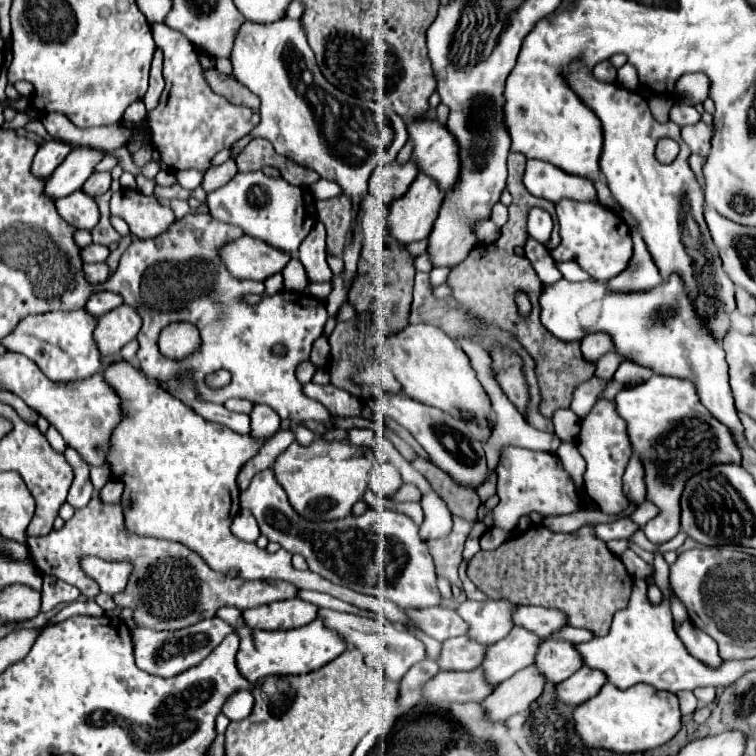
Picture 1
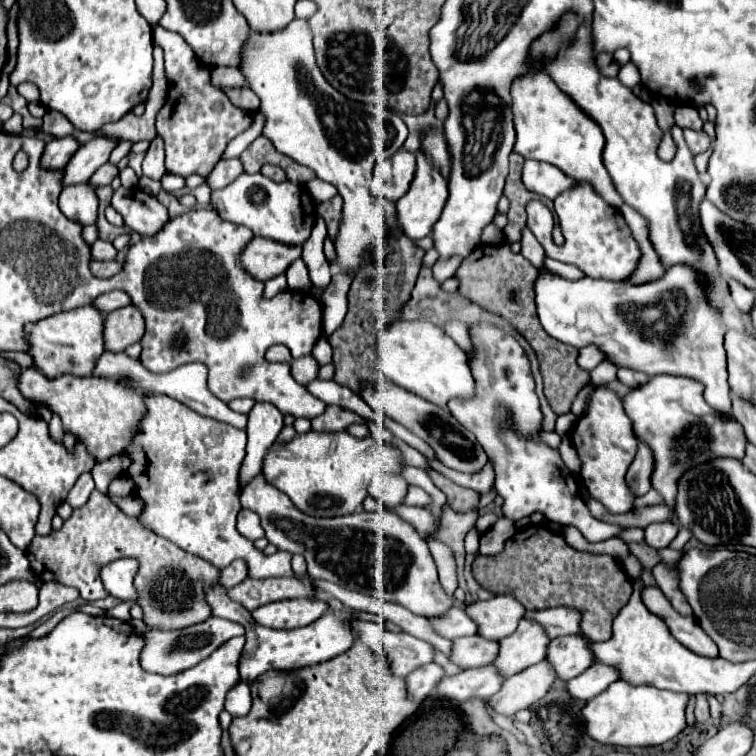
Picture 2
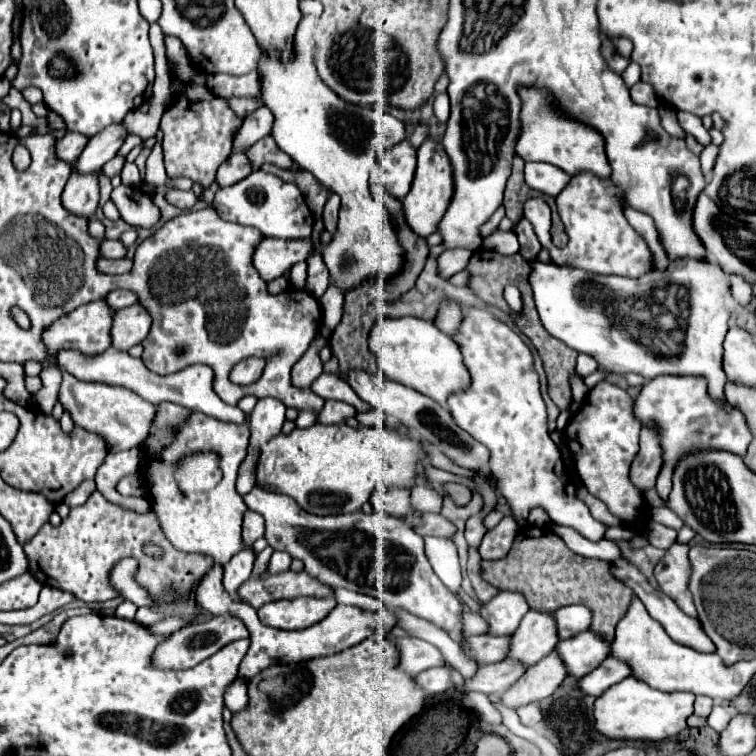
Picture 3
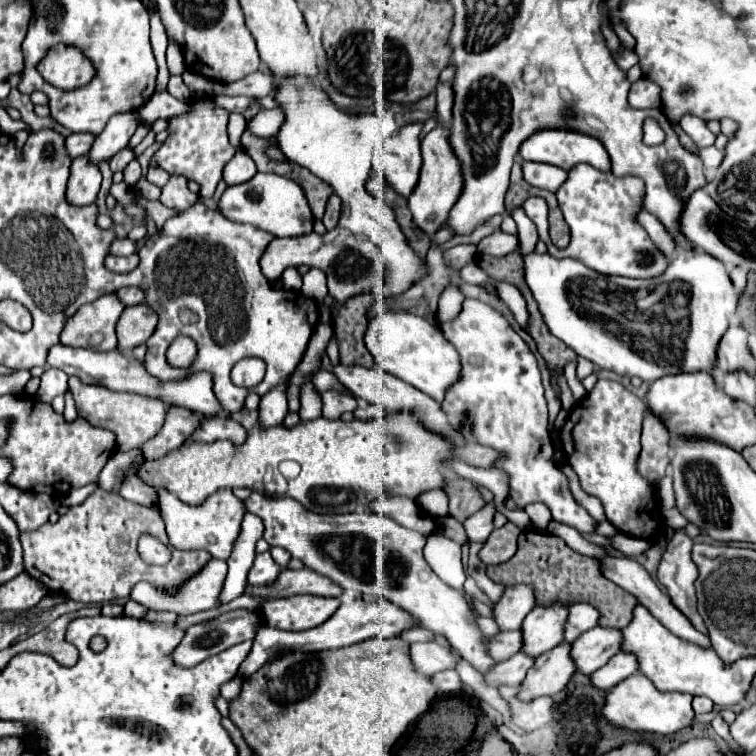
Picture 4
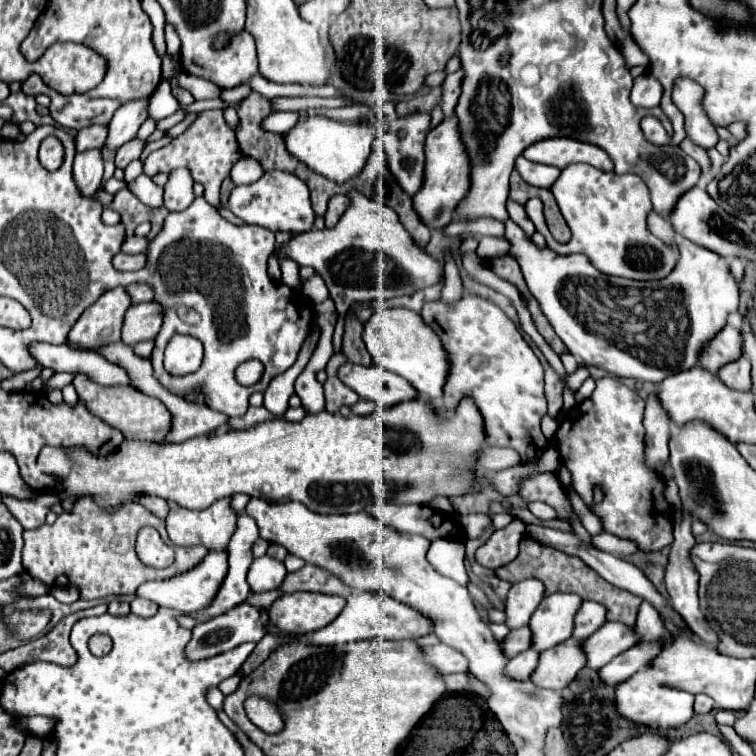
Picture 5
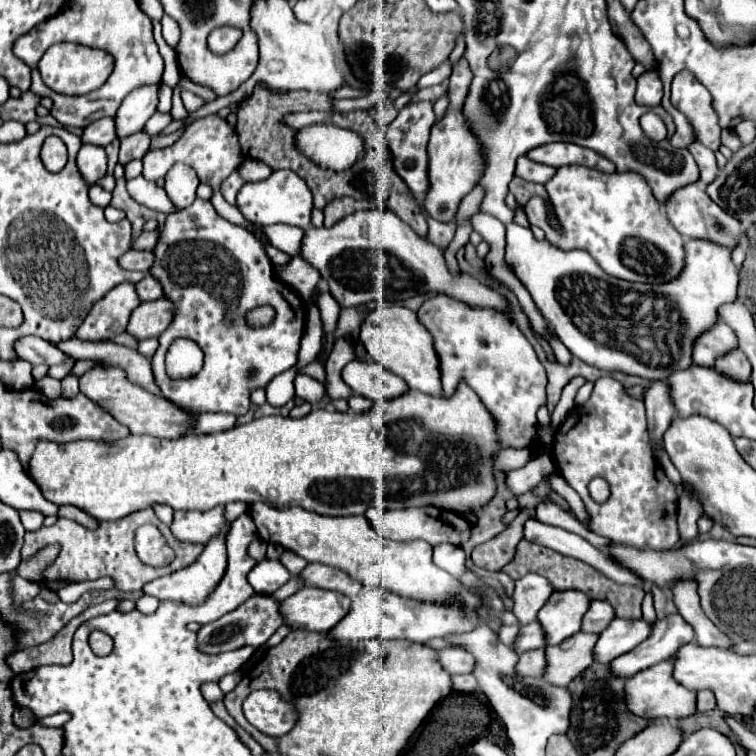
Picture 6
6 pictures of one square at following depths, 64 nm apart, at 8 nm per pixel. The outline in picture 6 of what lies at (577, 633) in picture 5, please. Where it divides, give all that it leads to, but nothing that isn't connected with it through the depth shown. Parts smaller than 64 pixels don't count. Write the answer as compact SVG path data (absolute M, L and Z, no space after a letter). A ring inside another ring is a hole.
M592 600L590 608L586 610L586 616L582 618L582 632L602 632L610 622L614 620L614 610L604 600Z

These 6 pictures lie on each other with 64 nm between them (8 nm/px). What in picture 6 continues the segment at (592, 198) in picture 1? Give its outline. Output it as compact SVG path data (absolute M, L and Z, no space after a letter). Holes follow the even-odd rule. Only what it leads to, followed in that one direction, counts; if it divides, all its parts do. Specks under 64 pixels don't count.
M526 156L518 158L518 176L524 180L536 182L536 184L546 184L548 180L552 180L554 172L556 172L556 168L552 168L552 166L532 162Z

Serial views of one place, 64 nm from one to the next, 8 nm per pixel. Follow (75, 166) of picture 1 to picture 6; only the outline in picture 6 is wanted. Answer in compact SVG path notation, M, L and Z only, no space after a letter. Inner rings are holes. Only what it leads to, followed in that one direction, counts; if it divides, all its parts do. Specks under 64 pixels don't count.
M158 84L156 86L142 86L130 92L126 100L120 104L114 120L116 120L116 136L122 140L126 136L132 136L134 132L140 132L146 120L156 112L158 104Z

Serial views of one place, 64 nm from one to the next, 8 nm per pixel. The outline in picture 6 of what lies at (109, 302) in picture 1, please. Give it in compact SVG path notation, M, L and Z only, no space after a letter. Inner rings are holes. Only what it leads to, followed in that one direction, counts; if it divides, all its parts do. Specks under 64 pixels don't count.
M146 276L144 280L140 280L140 282L136 284L136 292L138 292L138 298L140 298L142 302L162 298L162 286L160 286L158 280L154 280L152 276Z

